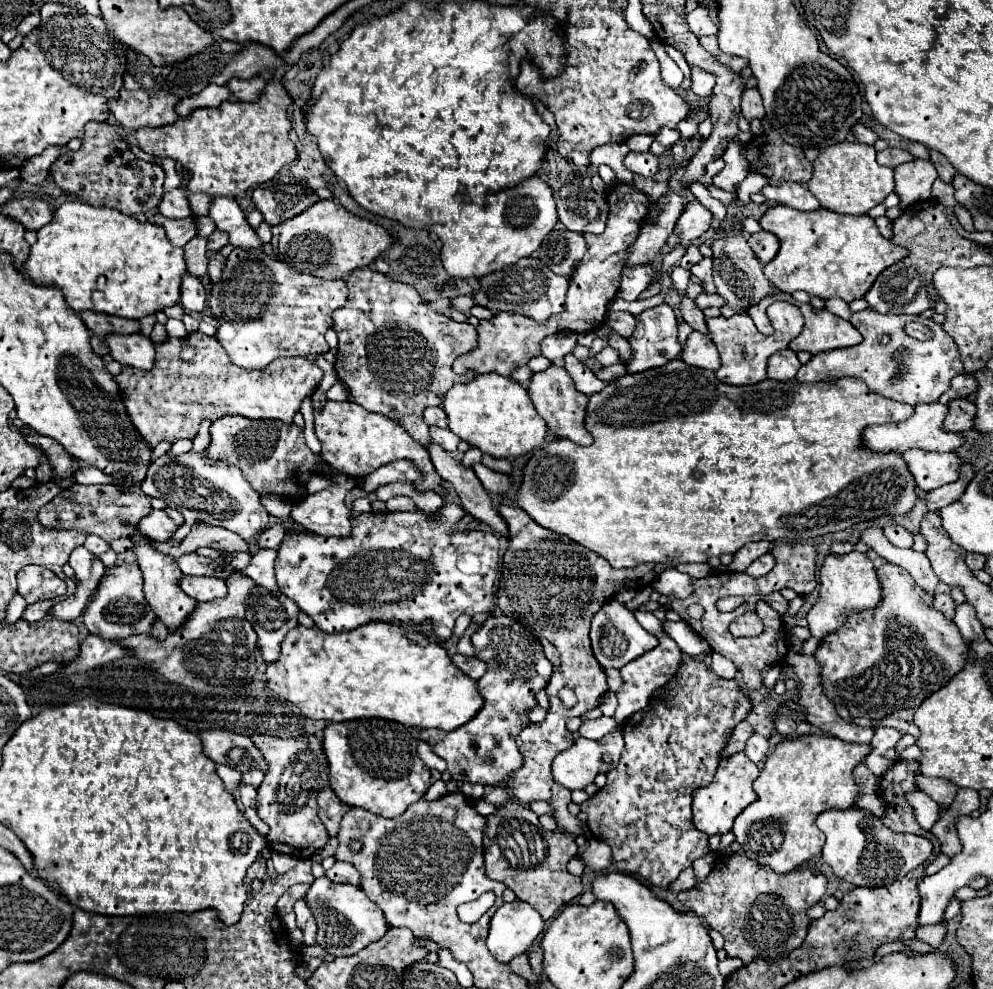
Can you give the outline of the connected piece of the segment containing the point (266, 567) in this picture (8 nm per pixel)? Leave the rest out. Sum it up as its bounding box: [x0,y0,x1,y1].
[241,549,281,594]

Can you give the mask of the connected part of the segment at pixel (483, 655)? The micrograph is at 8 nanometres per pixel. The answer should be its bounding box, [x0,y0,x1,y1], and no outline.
[419,616,553,786]

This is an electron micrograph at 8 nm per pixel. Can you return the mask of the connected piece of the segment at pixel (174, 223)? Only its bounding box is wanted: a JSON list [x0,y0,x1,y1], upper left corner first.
[151,216,197,246]

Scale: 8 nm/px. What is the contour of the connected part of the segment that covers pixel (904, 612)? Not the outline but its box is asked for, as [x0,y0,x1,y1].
[815,562,967,718]

